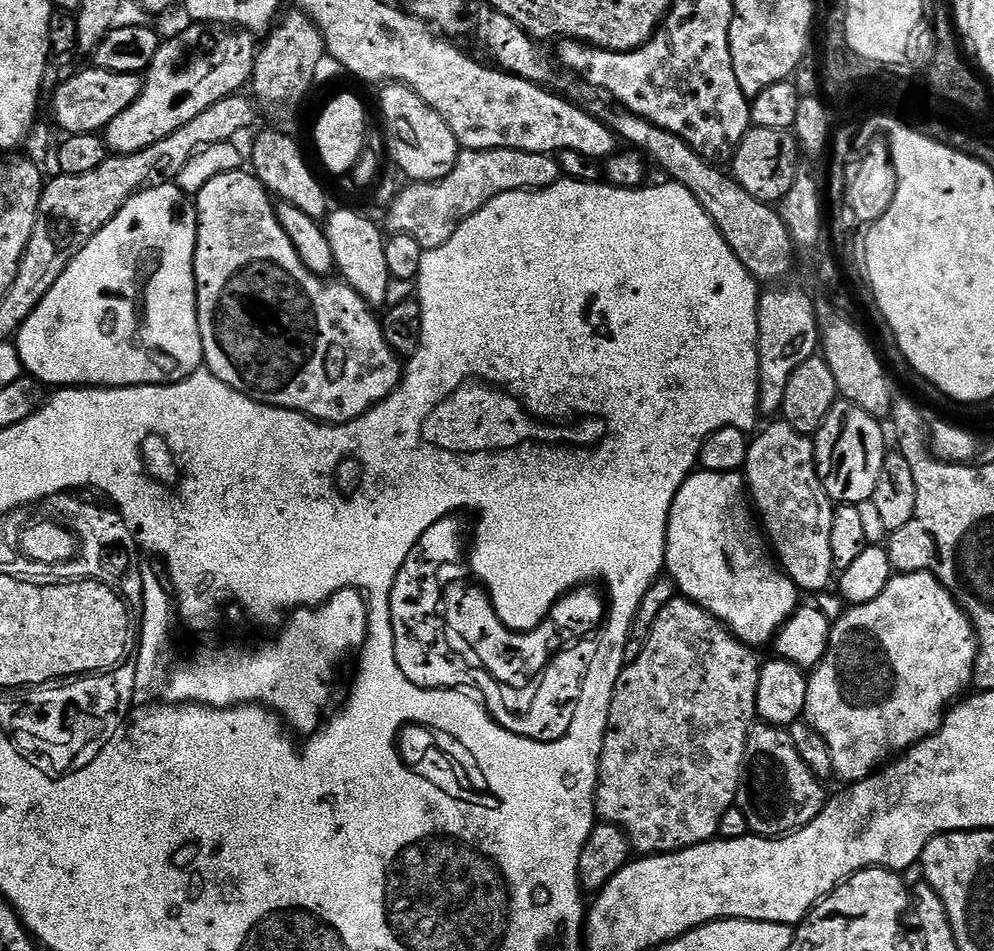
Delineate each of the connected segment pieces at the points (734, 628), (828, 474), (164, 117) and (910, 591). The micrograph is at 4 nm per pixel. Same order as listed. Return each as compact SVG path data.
M693 471L670 506L664 563L667 575L676 585L679 595L685 600L693 600L722 621L742 644L757 646L767 640L769 643L798 607L796 583L789 580L787 574L778 567L758 527L746 491L746 481L740 472Z
M843 398L837 399L830 414L826 414L824 425L814 437L816 469L826 494L836 504L857 505L872 499L886 455L884 432L880 428L881 421Z
M192 22L189 25L177 36L163 41L162 50L143 77L144 88L138 98L104 127L102 135L109 153L129 156L146 150L146 146L154 146L154 142L162 142L178 126L186 126L186 122L198 118L206 106L237 95L243 89L240 87L251 81L258 51L253 33L227 24Z
M931 572L893 575L874 602L853 604L841 612L832 624L826 654L808 676L804 707L807 723L830 746L835 775L848 780L844 782L865 780L918 741L937 732L950 705L969 691L977 647L976 631L968 615Z

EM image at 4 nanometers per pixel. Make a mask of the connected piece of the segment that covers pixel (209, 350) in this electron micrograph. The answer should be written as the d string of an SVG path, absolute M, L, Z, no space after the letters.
M241 170L212 176L210 182L202 186L202 190L195 193L196 205L196 257L194 270L196 271L196 313L198 326L202 334L202 350L204 364L207 371L214 375L226 386L238 390L251 400L259 404L269 404L275 408L285 408L291 412L301 412L303 416L310 416L317 422L325 424L348 424L366 414L378 402L386 399L393 390L400 385L402 375L402 360L390 350L384 337L384 325L375 316L373 305L367 304L349 284L336 278L321 278L316 276L306 266L302 266L302 258L298 258L298 250L286 238L286 230L278 226L276 204L264 183L251 171Z

